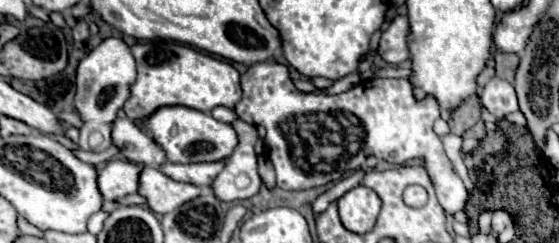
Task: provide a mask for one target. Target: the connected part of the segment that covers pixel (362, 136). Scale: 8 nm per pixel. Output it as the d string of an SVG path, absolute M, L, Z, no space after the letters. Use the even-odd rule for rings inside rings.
M266 60L248 66L240 76L242 100L234 106L240 120L266 128L266 152L276 170L276 184L282 190L308 190L338 182L346 172L358 170L368 156L382 158L392 164L404 164L420 158L434 184L440 206L454 214L464 210L468 192L452 162L446 158L442 140L432 132L440 108L432 98L416 102L412 86L404 78L386 78L358 84L336 96L318 96L300 92L288 72L288 66ZM348 116L352 122L348 122Z

